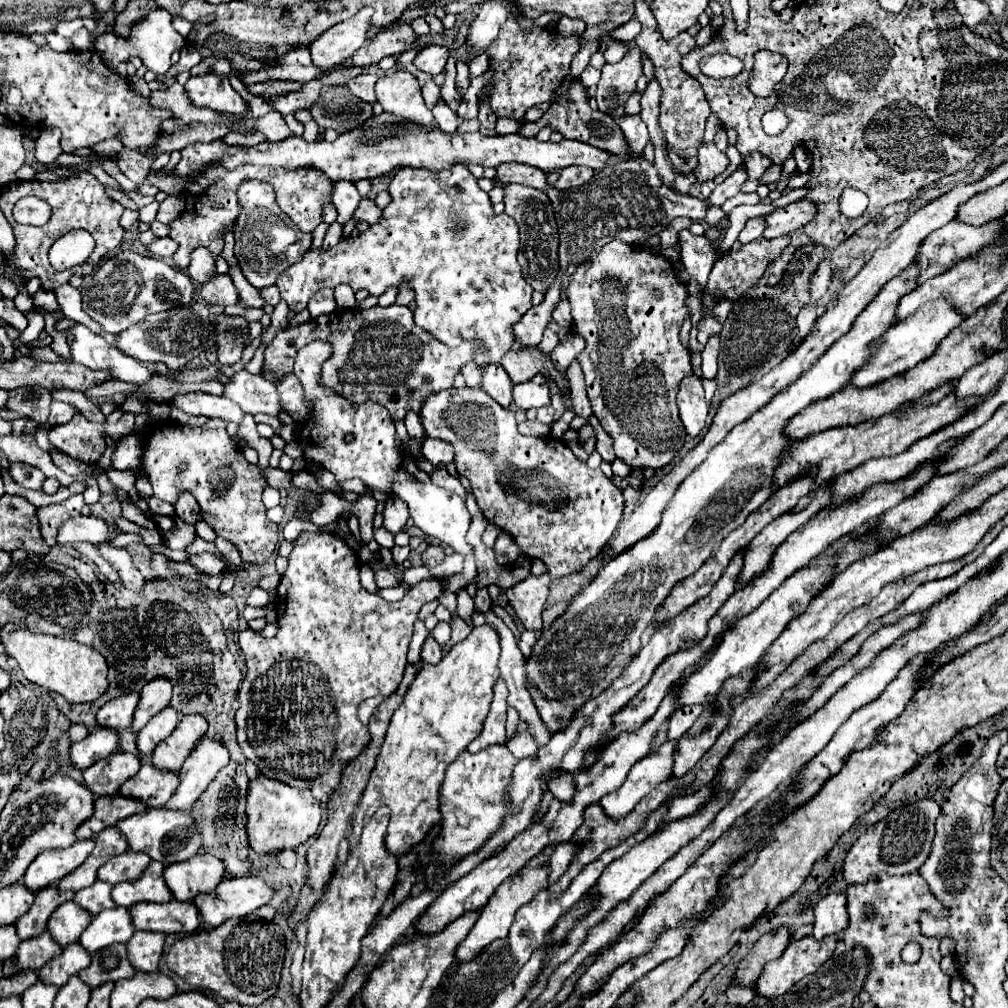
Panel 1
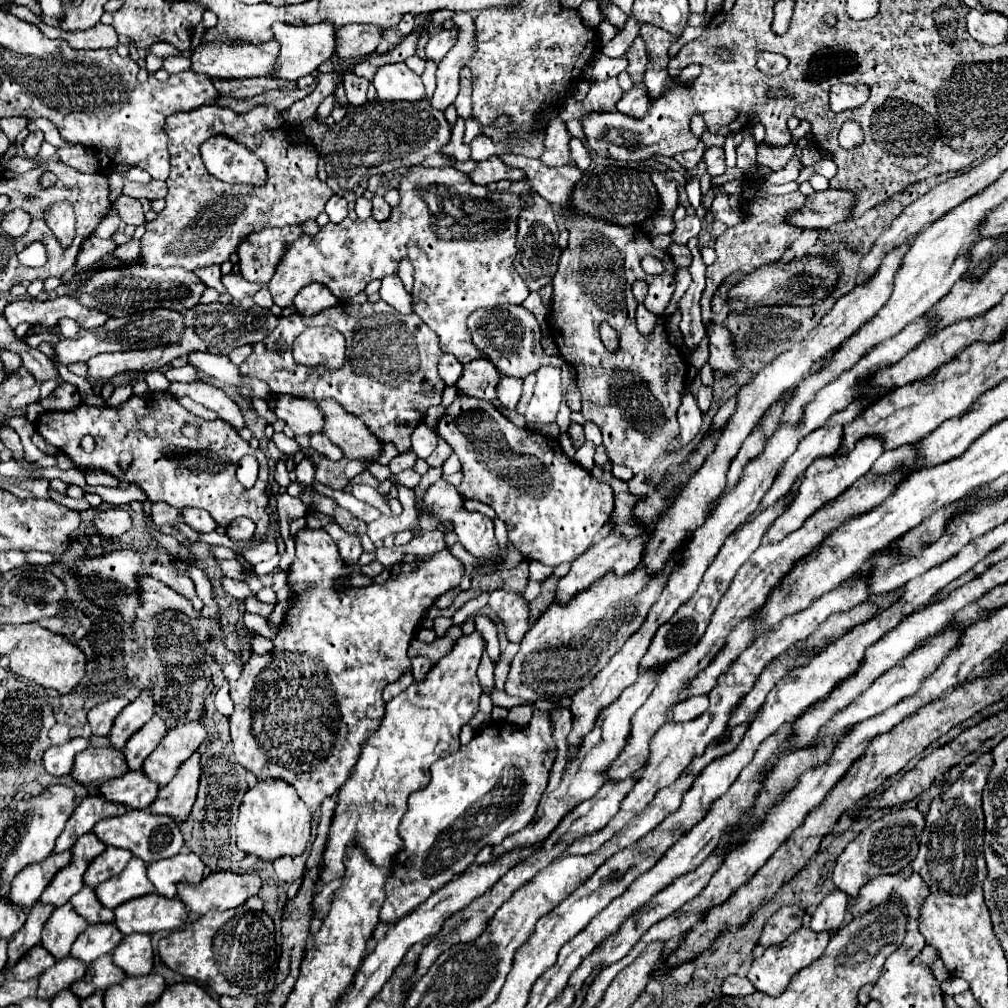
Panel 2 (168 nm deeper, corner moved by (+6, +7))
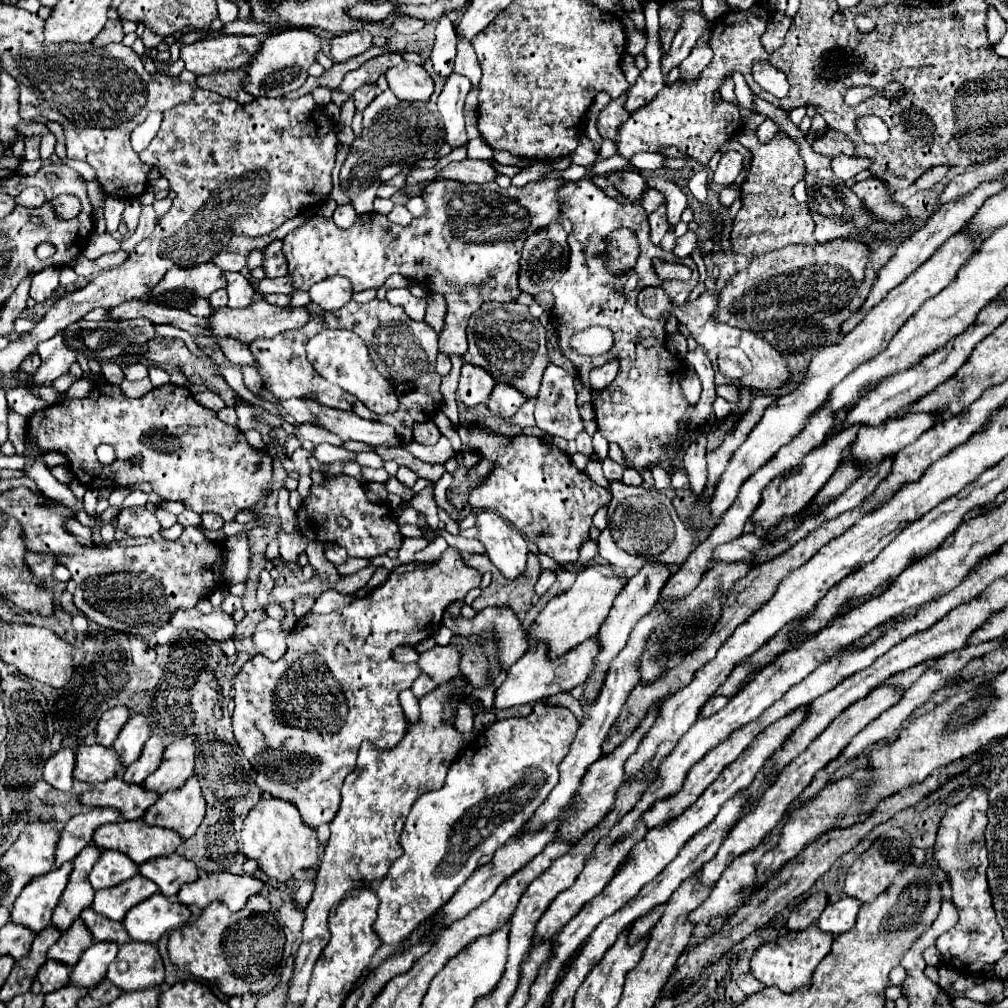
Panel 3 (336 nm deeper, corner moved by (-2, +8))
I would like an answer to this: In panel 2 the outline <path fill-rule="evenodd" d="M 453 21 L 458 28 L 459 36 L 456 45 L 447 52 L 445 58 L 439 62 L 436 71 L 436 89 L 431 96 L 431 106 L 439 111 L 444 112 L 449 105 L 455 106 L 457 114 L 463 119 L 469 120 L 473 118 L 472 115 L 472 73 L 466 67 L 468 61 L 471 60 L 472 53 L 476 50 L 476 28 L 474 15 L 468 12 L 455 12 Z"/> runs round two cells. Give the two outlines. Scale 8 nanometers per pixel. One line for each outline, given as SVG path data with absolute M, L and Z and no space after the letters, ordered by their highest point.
M455 12L454 16L452 20L458 28L458 40L438 64L436 89L430 99L431 106L442 112L455 103L461 88L460 70L467 65L476 50L474 15Z
M466 66L460 70L460 91L457 94L454 106L457 109L457 114L463 119L469 120L472 115L472 73Z

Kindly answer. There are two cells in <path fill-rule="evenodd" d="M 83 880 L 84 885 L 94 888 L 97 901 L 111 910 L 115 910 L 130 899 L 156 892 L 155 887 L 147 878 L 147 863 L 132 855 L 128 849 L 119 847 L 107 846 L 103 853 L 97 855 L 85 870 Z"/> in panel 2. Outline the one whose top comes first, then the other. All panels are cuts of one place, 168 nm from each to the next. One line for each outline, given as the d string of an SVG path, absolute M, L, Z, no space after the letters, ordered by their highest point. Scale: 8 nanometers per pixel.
M107 846L100 855L97 855L83 875L84 885L97 888L99 884L110 880L122 873L134 855L128 849Z
M135 856L129 860L129 864L121 874L99 884L94 891L97 901L111 910L115 910L130 899L156 892L147 878L147 863Z

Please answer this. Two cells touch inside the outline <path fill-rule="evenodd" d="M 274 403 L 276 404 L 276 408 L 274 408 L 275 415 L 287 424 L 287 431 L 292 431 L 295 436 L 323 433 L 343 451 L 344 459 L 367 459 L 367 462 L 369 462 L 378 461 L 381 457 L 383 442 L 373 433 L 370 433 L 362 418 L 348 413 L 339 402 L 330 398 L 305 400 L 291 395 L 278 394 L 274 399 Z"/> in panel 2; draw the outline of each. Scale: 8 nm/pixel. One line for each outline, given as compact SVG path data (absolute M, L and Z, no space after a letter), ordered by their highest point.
M278 394L274 399L275 415L287 424L287 431L295 436L322 433L324 429L324 414L320 412L314 400L305 400L291 395Z
M330 398L314 400L324 414L323 434L343 451L344 459L367 459L378 461L383 442L370 433L362 418L343 409L342 405Z

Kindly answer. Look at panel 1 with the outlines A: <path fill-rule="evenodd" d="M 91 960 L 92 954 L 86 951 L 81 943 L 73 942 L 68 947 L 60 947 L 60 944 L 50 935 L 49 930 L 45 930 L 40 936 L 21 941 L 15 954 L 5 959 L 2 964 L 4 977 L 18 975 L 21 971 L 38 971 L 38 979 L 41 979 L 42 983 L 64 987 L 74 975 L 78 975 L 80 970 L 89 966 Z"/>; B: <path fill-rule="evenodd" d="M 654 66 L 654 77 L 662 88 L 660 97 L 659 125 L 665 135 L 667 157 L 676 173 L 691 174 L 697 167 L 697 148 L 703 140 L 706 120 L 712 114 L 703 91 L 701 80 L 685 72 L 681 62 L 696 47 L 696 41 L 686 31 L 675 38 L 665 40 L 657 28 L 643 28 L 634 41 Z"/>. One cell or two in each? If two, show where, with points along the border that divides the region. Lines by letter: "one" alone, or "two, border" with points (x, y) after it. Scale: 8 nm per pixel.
A: two, border (62, 947), (58, 954), (50, 958), (37, 970)
B: one

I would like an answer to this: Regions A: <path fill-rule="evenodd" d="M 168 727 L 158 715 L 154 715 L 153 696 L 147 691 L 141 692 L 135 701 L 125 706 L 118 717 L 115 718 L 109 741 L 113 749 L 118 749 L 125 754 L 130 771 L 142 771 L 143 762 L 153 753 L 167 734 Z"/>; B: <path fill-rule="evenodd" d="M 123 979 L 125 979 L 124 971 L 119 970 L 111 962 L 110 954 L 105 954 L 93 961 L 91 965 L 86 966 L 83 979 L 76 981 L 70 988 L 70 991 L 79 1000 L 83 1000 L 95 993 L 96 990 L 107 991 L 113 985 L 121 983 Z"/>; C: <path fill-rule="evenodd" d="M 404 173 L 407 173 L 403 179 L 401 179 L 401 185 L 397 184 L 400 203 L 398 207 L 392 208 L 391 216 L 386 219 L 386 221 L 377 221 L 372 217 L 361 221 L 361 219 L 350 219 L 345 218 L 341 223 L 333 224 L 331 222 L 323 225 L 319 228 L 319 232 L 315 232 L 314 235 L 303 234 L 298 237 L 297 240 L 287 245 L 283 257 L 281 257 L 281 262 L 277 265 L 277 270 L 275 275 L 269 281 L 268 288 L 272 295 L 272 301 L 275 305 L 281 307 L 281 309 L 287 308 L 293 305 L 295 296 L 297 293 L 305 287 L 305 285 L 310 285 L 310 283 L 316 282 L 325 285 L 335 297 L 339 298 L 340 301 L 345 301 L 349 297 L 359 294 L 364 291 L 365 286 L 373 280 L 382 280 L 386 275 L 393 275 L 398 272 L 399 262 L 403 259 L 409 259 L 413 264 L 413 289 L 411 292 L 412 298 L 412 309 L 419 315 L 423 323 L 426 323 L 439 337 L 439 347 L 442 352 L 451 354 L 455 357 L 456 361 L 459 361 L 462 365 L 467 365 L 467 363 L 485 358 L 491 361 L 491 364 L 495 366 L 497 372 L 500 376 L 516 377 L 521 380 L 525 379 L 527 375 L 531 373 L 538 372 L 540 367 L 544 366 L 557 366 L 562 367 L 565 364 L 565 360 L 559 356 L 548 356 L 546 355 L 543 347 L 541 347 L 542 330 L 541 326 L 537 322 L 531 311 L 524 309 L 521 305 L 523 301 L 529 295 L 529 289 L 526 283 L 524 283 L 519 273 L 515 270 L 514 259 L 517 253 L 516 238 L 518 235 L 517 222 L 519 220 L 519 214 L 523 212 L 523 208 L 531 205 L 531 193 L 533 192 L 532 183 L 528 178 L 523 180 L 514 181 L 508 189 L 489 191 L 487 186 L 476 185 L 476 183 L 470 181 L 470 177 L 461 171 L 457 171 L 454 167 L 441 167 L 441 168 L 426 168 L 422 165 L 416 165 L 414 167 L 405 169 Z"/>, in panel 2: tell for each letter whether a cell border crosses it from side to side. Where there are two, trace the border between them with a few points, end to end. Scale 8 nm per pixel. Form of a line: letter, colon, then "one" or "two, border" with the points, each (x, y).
A: two, border (153, 713), (147, 722), (124, 744), (122, 750)
B: one
C: two, border (520, 305), (506, 303), (494, 307), (479, 307), (466, 318), (470, 342), (484, 357)

